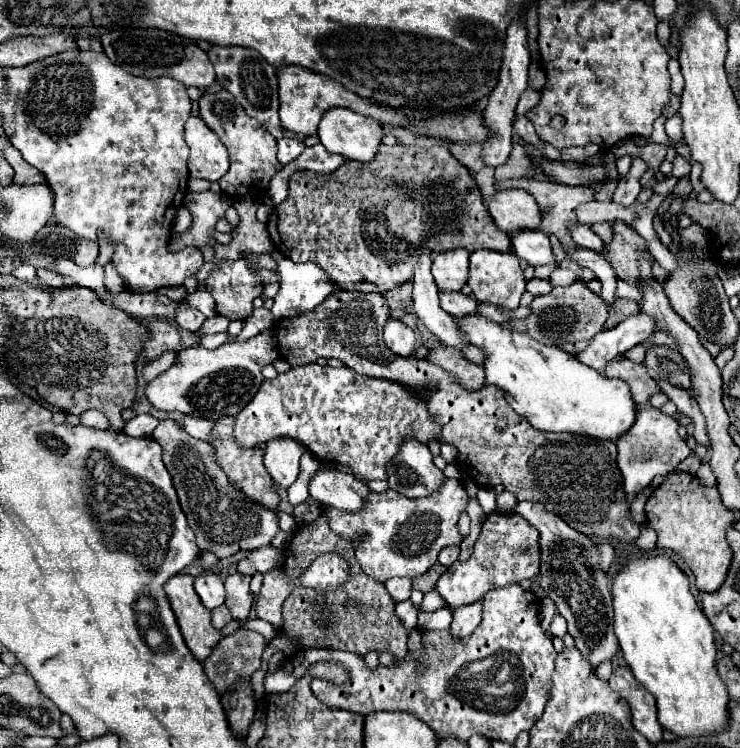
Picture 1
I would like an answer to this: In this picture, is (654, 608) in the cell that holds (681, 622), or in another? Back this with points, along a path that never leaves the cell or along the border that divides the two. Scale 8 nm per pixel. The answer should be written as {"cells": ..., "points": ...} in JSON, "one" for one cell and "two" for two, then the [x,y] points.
{"cells":"one","points":[[669,609]]}

